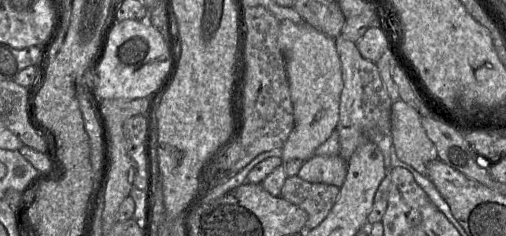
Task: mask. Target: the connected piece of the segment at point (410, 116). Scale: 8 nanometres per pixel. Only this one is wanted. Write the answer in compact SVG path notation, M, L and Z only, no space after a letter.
M402 100L391 107L391 134L398 159L426 176L426 166L438 159L437 150L421 124L421 116Z

